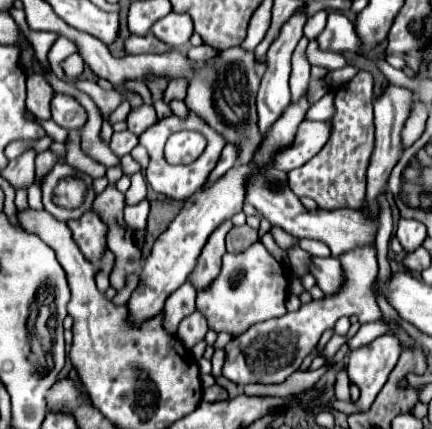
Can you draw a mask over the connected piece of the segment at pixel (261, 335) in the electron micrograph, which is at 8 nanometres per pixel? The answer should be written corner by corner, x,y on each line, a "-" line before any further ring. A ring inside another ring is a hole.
363,247
341,255
341,263
345,269
345,285
337,295
327,295
321,301
301,305
301,309
295,313
285,313
279,319
253,325
247,333
231,339
225,347
227,357
223,365
223,375
239,387
245,387
249,383
281,383
301,367
303,359
319,343
321,333
325,329
333,329
339,317
355,315
361,323
377,321
381,317
381,311
375,303
375,295
371,289
373,281
377,279
375,247

